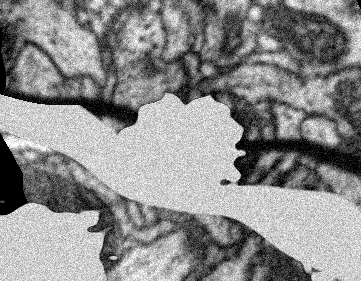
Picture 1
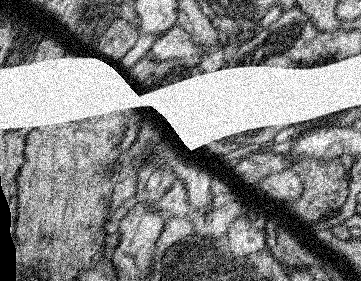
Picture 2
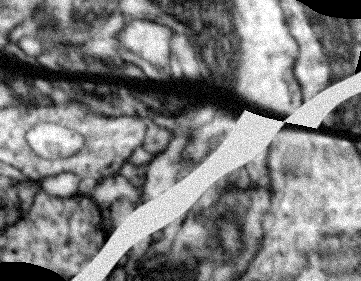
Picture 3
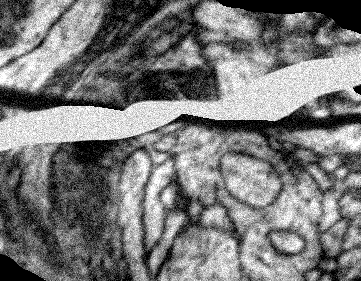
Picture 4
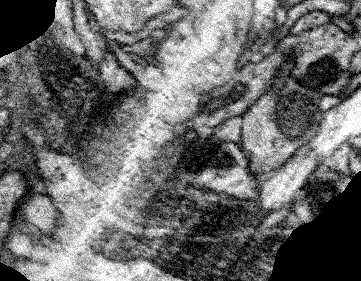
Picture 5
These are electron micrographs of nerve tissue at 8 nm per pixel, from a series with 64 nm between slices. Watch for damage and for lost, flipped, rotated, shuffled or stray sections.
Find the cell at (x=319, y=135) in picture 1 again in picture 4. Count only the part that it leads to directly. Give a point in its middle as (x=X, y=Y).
(x=221, y=16)

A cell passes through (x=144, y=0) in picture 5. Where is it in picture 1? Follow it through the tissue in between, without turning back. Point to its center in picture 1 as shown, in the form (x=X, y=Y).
(x=35, y=82)

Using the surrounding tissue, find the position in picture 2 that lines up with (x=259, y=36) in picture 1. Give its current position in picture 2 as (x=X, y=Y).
(x=247, y=34)

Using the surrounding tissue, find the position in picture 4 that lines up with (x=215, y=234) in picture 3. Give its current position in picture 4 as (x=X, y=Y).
(x=83, y=178)

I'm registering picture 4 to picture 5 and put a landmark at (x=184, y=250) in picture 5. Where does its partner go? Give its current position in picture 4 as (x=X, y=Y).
(x=119, y=29)

